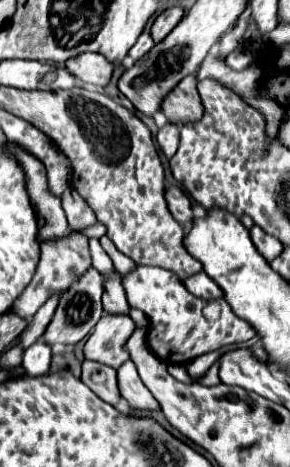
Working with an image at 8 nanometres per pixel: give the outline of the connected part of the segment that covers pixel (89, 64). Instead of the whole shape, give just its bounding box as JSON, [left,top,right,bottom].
[66,53,112,87]

